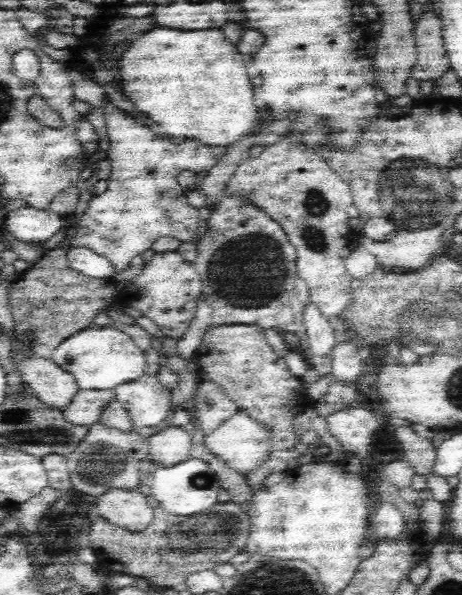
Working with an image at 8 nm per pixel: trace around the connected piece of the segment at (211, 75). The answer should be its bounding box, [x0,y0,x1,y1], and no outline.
[121,29,262,148]

